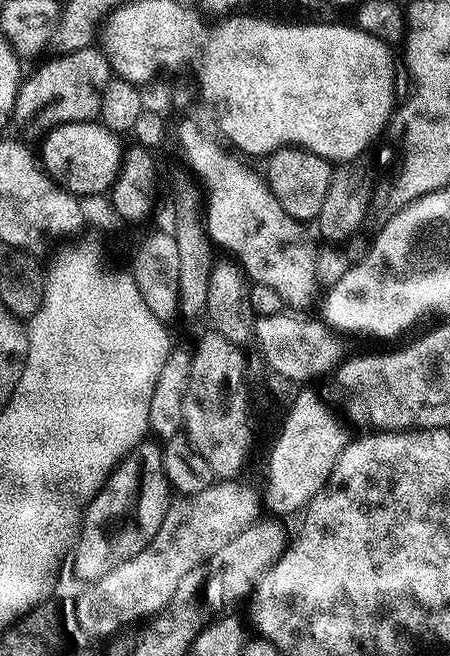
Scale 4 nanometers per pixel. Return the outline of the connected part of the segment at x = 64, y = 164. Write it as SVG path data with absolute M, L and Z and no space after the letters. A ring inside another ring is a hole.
M99 122L83 124L57 124L47 129L44 145L38 150L38 159L45 172L73 196L85 198L95 192L107 193L115 179L120 156L117 133Z

